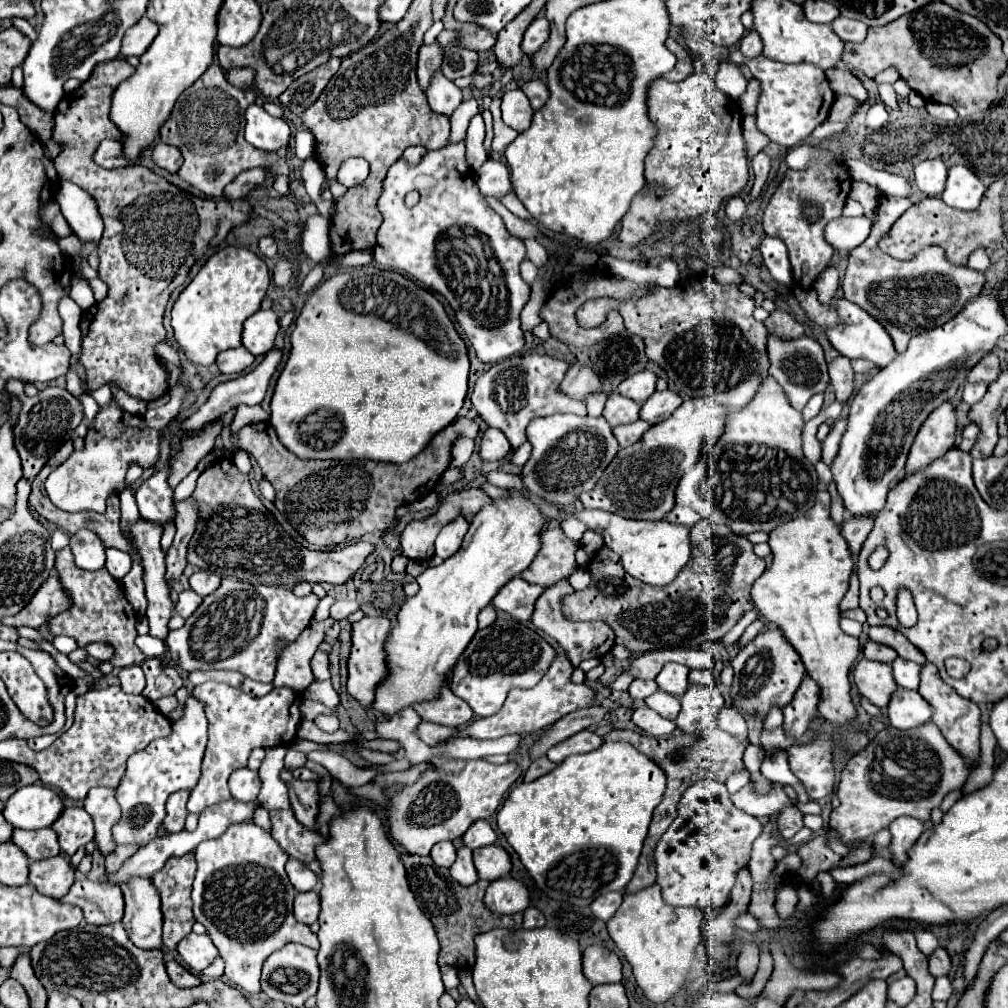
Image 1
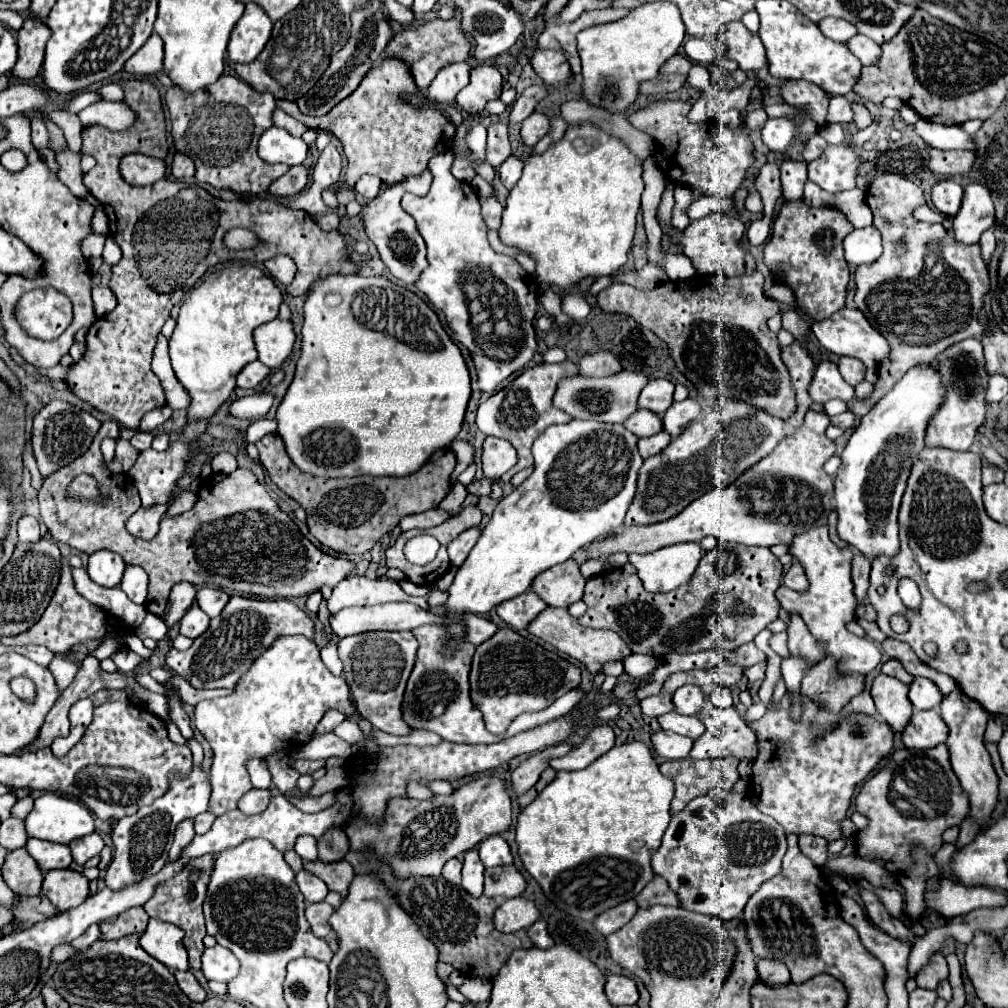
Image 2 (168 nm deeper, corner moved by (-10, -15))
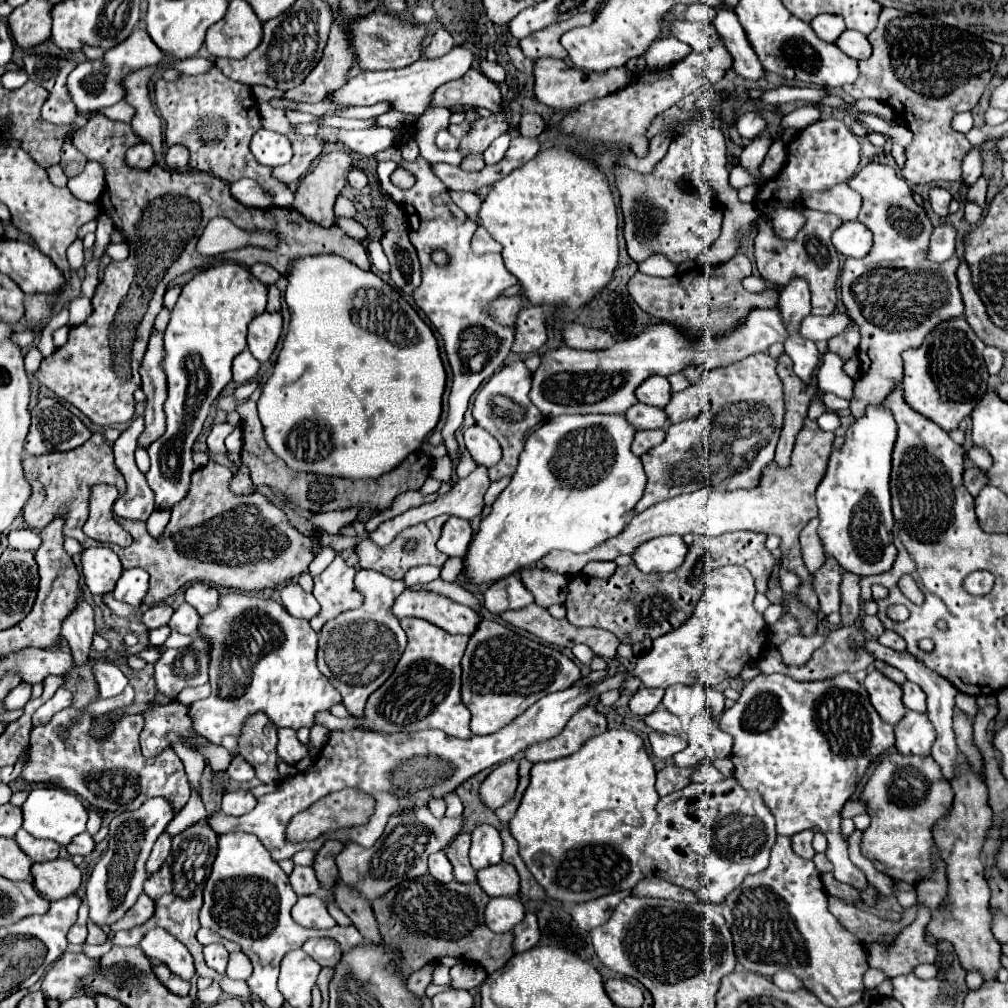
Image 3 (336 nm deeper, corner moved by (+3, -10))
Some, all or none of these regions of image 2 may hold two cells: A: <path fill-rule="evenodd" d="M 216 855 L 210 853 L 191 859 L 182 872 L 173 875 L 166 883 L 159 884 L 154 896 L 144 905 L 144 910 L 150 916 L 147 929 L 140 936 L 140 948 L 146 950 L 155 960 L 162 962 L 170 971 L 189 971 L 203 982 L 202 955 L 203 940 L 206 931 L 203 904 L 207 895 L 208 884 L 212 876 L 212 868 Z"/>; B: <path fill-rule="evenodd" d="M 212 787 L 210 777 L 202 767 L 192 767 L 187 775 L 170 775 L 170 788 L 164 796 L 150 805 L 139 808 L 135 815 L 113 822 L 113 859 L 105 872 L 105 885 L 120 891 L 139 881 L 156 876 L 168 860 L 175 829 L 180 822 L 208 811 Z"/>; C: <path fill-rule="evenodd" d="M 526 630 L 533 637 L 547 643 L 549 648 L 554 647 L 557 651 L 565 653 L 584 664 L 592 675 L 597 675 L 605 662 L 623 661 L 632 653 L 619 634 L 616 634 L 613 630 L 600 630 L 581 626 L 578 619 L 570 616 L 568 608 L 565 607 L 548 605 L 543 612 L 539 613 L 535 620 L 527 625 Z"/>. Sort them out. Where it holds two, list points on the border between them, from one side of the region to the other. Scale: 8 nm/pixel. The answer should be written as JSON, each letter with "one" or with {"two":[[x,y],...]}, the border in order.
{"A":{"two":[[150,918],[165,920],[178,926],[183,931],[182,941],[186,949],[190,968]]},"B":"one","C":"one"}

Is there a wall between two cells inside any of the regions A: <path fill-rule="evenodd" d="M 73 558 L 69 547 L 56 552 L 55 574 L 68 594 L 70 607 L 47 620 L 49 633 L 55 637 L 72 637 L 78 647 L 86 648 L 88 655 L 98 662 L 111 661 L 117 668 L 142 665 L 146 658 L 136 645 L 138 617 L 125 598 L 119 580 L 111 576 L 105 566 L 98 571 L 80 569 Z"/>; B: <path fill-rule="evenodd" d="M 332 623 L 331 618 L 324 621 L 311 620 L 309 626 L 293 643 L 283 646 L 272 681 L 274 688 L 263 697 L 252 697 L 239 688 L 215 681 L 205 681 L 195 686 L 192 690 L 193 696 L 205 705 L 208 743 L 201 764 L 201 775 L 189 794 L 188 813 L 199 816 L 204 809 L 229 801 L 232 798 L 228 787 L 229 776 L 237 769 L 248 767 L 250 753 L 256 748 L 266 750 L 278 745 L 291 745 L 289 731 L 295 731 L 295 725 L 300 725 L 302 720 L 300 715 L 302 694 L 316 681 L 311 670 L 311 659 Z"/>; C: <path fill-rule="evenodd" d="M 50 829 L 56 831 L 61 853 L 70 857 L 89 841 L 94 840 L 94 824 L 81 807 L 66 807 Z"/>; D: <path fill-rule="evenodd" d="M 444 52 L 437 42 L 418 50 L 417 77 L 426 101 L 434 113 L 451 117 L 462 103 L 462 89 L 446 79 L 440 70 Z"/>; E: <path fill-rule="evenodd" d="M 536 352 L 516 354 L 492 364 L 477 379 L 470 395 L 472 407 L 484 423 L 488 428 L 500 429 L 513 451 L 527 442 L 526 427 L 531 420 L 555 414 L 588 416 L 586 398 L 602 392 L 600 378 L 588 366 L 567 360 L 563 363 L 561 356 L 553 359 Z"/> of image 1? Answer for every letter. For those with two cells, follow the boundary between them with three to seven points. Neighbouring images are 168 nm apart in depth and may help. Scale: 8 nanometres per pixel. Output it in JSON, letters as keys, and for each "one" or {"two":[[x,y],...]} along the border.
{"A":{"two":[[86,648],[91,642],[105,642],[114,651],[111,661]]},"B":{"two":[[274,687],[292,688],[301,695]]},"C":"one","D":{"two":[[439,70],[430,78],[425,93]]},"E":{"two":[[571,363],[559,383],[558,390],[569,397],[585,403]]}}

